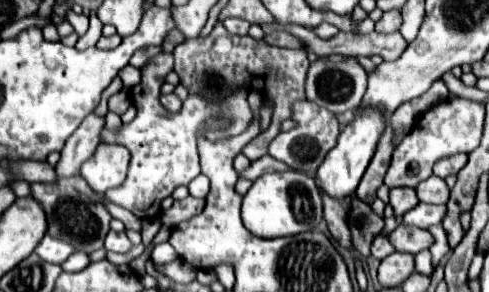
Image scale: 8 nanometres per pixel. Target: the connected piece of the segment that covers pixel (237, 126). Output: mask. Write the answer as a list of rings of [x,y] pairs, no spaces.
[[[161,50],[155,58],[151,58],[143,68],[141,68],[141,82],[131,90],[131,102],[137,108],[137,116],[131,124],[121,126],[119,132],[109,132],[103,130],[101,140],[113,142],[113,144],[123,144],[131,152],[131,164],[125,182],[119,188],[111,188],[105,198],[109,202],[127,208],[133,212],[137,218],[157,218],[161,214],[161,200],[171,196],[177,186],[187,186],[193,178],[199,176],[199,154],[197,154],[197,130],[199,126],[215,114],[229,112],[231,116],[231,126],[225,132],[209,132],[209,140],[221,140],[229,136],[237,136],[245,132],[249,126],[249,120],[253,120],[253,110],[249,108],[247,102],[247,90],[237,88],[231,96],[221,100],[221,104],[207,102],[205,96],[189,94],[187,100],[183,102],[183,108],[179,112],[169,112],[161,106],[159,94],[161,94],[161,74],[169,74],[173,70],[174,57],[171,52]]]

